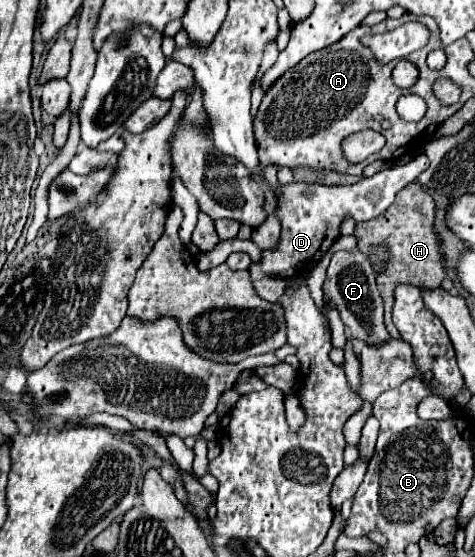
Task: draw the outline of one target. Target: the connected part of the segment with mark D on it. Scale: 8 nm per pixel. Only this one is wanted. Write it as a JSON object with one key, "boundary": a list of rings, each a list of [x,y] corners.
{"boundary":[[[415,158],[409,164],[401,168],[389,168],[383,172],[377,172],[371,178],[365,178],[351,186],[323,186],[323,184],[309,184],[309,182],[291,182],[281,184],[279,188],[271,188],[275,194],[275,216],[281,222],[281,236],[275,248],[261,250],[261,258],[257,262],[251,262],[249,276],[251,280],[261,280],[267,276],[275,278],[297,278],[305,276],[321,258],[323,254],[333,246],[333,242],[339,238],[339,230],[345,218],[353,218],[359,222],[369,222],[381,214],[393,204],[395,194],[407,186],[409,182],[415,182],[417,176],[429,166],[427,158]]]}

